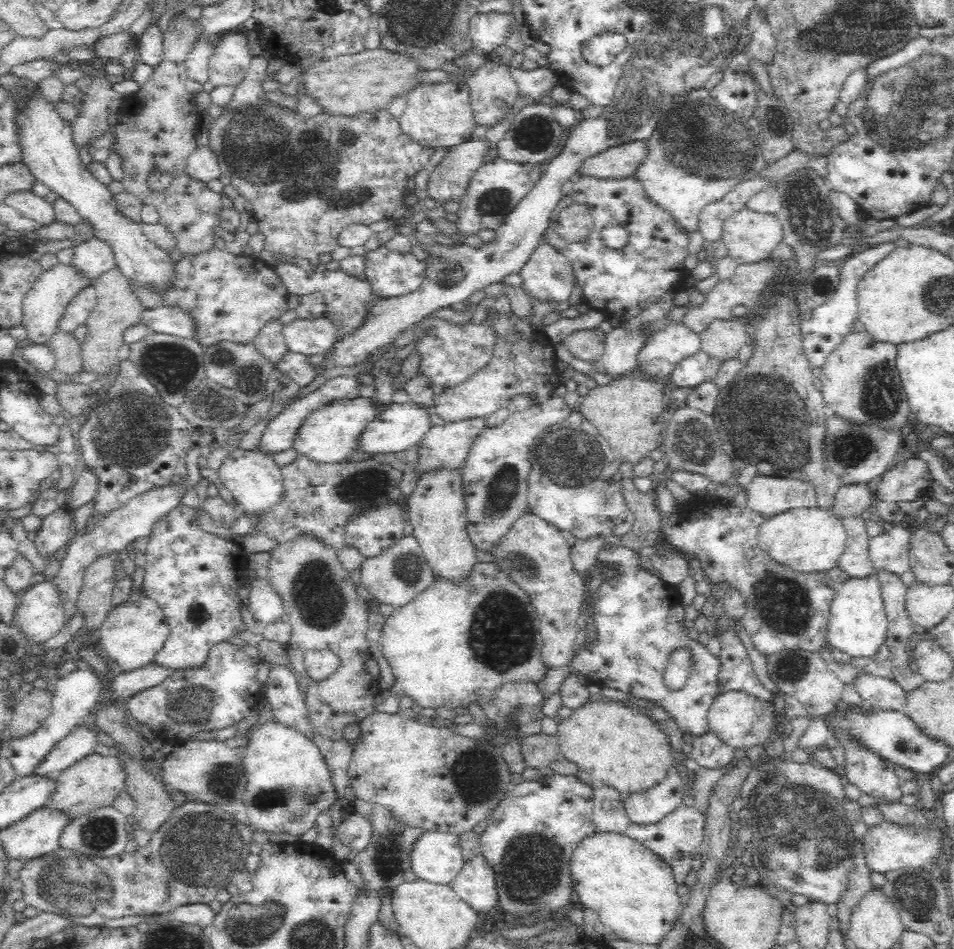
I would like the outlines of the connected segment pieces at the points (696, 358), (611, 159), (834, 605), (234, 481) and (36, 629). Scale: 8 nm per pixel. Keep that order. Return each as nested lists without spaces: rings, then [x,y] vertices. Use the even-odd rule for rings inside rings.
[[[701,349],[698,350],[693,356],[680,360],[680,363],[674,366],[674,370],[669,374],[670,382],[674,384],[675,388],[691,390],[705,380],[704,368],[708,361],[709,355]]]
[[[644,142],[621,144],[587,158],[577,172],[581,177],[598,180],[624,180],[632,177],[642,156],[644,156]]]
[[[874,575],[864,578],[849,577],[836,586],[834,598],[830,602],[826,626],[826,640],[828,646],[838,648],[852,658],[870,658],[876,655],[878,648],[884,643],[886,636],[886,615],[880,587]]]
[[[238,448],[230,451],[227,456],[222,458],[220,467],[215,472],[218,475],[218,480],[232,494],[243,512],[257,516],[281,499],[283,487],[280,483],[282,480],[280,467],[274,463],[272,456],[266,455],[256,448],[253,450]]]
[[[37,578],[18,594],[13,620],[29,643],[44,643],[68,621],[51,580]]]

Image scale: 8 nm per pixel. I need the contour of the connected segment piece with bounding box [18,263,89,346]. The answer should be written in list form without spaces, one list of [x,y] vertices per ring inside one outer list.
[[[59,263],[44,272],[22,299],[22,318],[20,318],[18,326],[22,326],[26,330],[26,339],[36,345],[46,345],[54,336],[53,334],[61,330],[60,319],[64,316],[66,307],[72,298],[87,285],[89,285],[89,280],[81,278],[80,274],[68,265]]]

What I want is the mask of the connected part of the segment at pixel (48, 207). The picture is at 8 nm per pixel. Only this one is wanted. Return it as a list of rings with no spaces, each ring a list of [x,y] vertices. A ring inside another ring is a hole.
[[[30,190],[15,192],[5,204],[19,211],[22,217],[42,224],[42,227],[56,222],[54,204],[46,202],[44,197],[34,195]]]

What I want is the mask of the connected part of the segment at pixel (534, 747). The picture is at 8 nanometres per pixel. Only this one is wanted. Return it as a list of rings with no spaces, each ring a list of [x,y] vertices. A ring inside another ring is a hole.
[[[532,734],[519,740],[521,755],[527,767],[542,769],[558,760],[559,745],[553,736]]]

